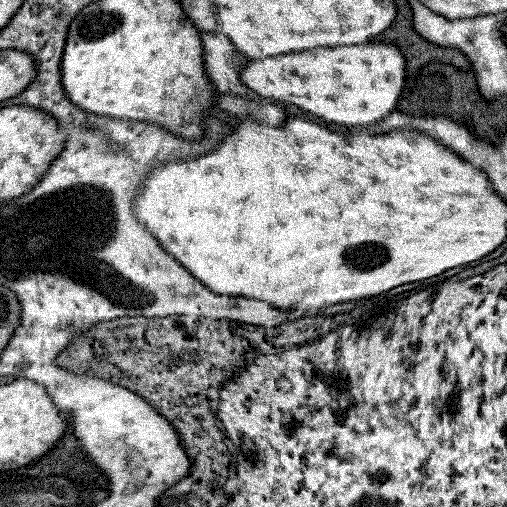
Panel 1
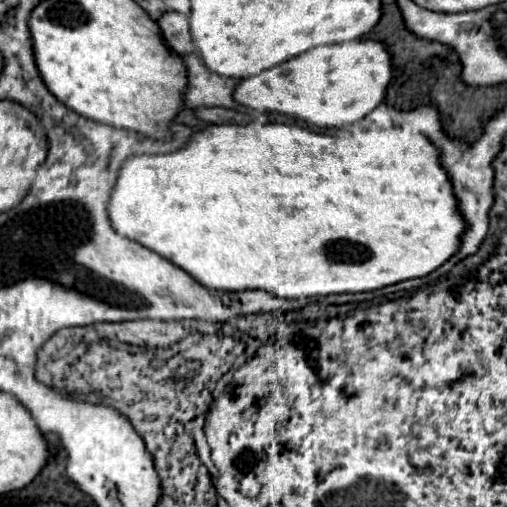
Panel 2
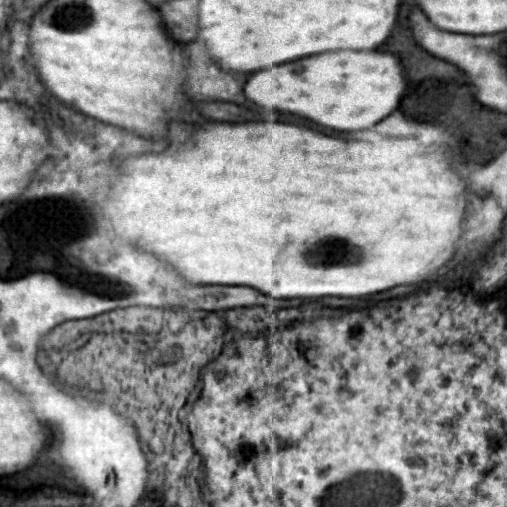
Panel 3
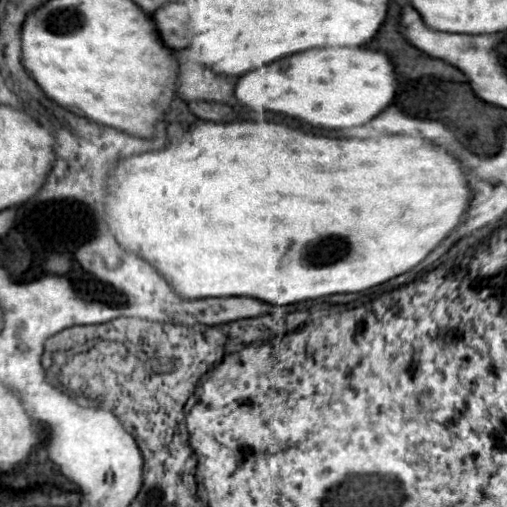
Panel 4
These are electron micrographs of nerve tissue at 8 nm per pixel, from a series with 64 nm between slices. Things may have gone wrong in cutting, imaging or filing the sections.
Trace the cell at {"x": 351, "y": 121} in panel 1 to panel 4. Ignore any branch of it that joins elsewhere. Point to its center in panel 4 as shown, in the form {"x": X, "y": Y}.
{"x": 332, "y": 88}

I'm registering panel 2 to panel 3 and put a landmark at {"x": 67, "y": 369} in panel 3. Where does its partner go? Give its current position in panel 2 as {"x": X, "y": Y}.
{"x": 63, "y": 379}

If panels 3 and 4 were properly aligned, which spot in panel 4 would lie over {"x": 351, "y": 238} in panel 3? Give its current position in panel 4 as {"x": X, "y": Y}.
{"x": 354, "y": 235}

